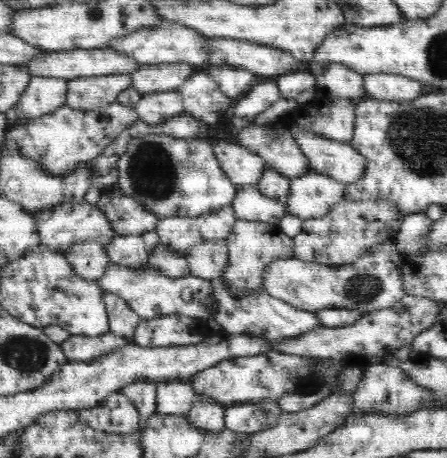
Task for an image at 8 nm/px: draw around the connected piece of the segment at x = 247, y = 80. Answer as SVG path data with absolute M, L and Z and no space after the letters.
M208 65L204 68L208 68L208 74L228 98L240 97L240 94L245 94L258 82L258 76L244 68L228 65Z

